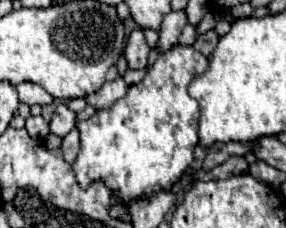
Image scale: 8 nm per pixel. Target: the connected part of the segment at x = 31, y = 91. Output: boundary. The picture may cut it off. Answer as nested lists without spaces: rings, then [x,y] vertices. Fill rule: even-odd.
[[[21,82],[17,84],[17,92],[19,92],[19,100],[33,106],[33,104],[39,104],[39,106],[45,106],[45,104],[51,104],[53,102],[53,96],[39,84],[35,82]]]

